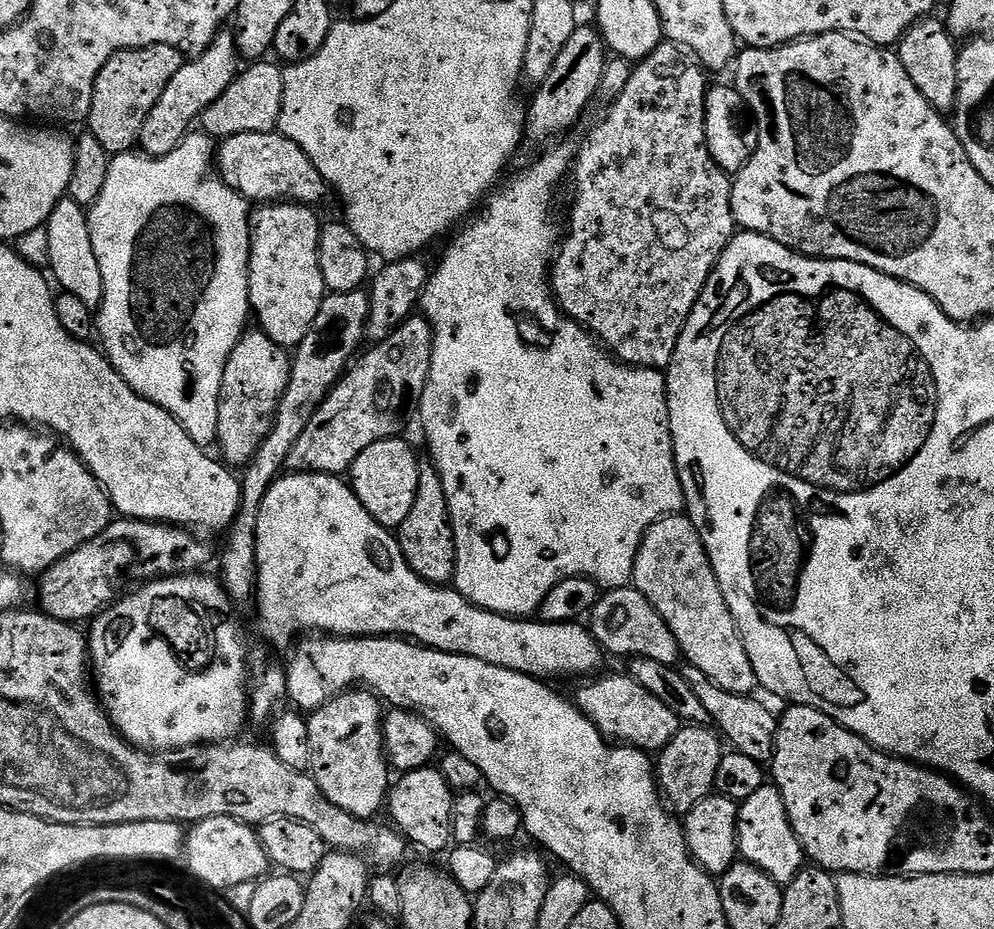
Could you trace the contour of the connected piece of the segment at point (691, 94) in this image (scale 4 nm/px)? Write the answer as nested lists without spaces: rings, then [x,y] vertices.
[[[661,42],[646,59],[633,67],[630,82],[626,82],[626,90],[622,90],[622,94],[618,94],[618,98],[607,105],[608,113],[605,114],[604,121],[585,138],[580,152],[578,148],[574,156],[574,176],[576,172],[576,188],[580,193],[577,194],[576,205],[572,208],[572,225],[566,228],[566,235],[559,245],[550,269],[552,294],[556,297],[560,309],[571,320],[587,328],[621,364],[632,364],[636,368],[667,369],[674,354],[674,346],[678,346],[678,338],[713,268],[738,231],[732,213],[733,177],[719,168],[718,163],[710,156],[710,150],[707,149],[704,119],[707,116],[706,98],[710,80],[704,75],[706,75],[704,65],[687,46]]]

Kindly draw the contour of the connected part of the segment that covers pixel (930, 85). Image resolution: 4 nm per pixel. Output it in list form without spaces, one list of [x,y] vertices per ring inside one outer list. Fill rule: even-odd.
[[[925,18],[920,20],[901,38],[898,55],[902,66],[906,66],[906,74],[910,74],[910,82],[918,86],[918,94],[930,102],[930,106],[941,114],[948,114],[955,109],[958,98],[958,51],[957,41],[943,19]]]

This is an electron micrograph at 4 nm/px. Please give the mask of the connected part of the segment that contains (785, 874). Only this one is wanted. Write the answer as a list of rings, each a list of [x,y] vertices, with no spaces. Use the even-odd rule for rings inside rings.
[[[765,782],[750,798],[739,801],[738,822],[736,823],[736,846],[738,856],[743,863],[758,866],[774,882],[787,886],[791,880],[806,867],[804,848],[794,834],[782,794],[775,784]]]

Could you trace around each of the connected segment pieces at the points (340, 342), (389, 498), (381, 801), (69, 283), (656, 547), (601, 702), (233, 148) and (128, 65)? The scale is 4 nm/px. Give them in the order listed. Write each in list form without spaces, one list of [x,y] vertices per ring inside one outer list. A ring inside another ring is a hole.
[[[334,292],[325,295],[318,310],[318,318],[306,330],[306,338],[297,344],[291,357],[292,377],[284,397],[276,411],[274,423],[268,437],[260,443],[250,463],[243,469],[240,480],[240,513],[227,529],[228,541],[224,544],[224,553],[219,553],[218,564],[224,571],[222,583],[233,601],[244,604],[253,599],[256,586],[256,531],[258,514],[270,486],[285,471],[284,463],[294,450],[294,442],[302,438],[308,418],[313,416],[320,403],[335,388],[340,377],[348,371],[354,357],[361,351],[360,343],[365,343],[368,330],[368,292]],[[356,352],[356,353],[355,353]],[[296,355],[296,356],[295,356]],[[353,355],[353,356],[352,356]]]
[[[404,438],[374,442],[374,446],[366,446],[366,450],[358,454],[350,469],[350,483],[362,506],[366,506],[368,513],[382,527],[396,530],[402,522],[406,522],[410,509],[414,506],[414,498],[418,494],[420,465],[421,461],[416,460],[415,450]]]
[[[349,690],[343,696],[335,696],[307,717],[312,751],[310,774],[318,782],[322,794],[351,816],[359,820],[372,820],[385,807],[390,791],[390,765],[384,755],[384,726],[382,723],[382,704],[373,693],[367,690]]]
[[[63,199],[54,206],[46,225],[48,232],[48,264],[52,267],[51,279],[61,285],[63,291],[74,294],[74,298],[86,302],[90,309],[99,309],[104,297],[102,286],[102,270],[98,266],[98,258],[94,255],[94,242],[90,242],[90,226],[88,212],[78,202]]]
[[[665,514],[648,527],[634,562],[632,584],[670,626],[687,663],[730,694],[751,696],[757,691],[754,666],[750,666],[730,606],[722,598],[702,538],[687,515]]]
[[[631,675],[603,676],[596,678],[601,680],[581,683],[584,685],[574,695],[576,707],[596,723],[609,741],[641,748],[649,754],[659,754],[680,733],[682,721],[676,717],[674,710],[670,710],[670,706],[666,706],[666,702],[654,698],[654,694],[650,694],[650,690],[642,687]]]
[[[279,131],[223,137],[219,141],[214,164],[226,186],[257,205],[291,202],[320,206],[324,195],[330,192],[327,182],[322,174],[318,174],[302,146],[298,146],[298,142],[290,142],[290,138],[280,135]]]
[[[165,44],[127,48],[124,52],[114,53],[110,62],[102,66],[94,82],[94,98],[86,121],[87,131],[98,138],[98,142],[102,142],[110,154],[133,151],[150,110],[154,110],[158,98],[162,98],[162,90],[170,86],[170,78],[174,78],[174,74],[178,74],[185,63],[184,53]]]

